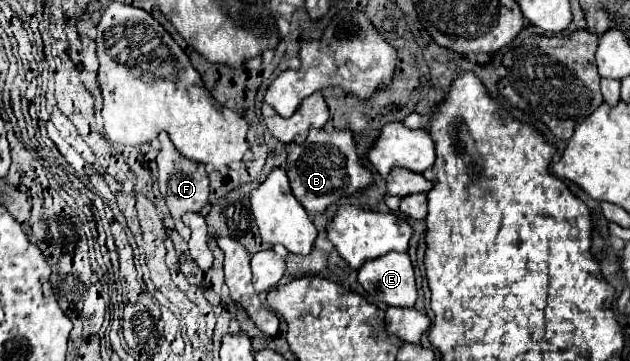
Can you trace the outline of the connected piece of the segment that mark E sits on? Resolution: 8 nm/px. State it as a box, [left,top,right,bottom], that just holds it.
[358,252,416,308]

